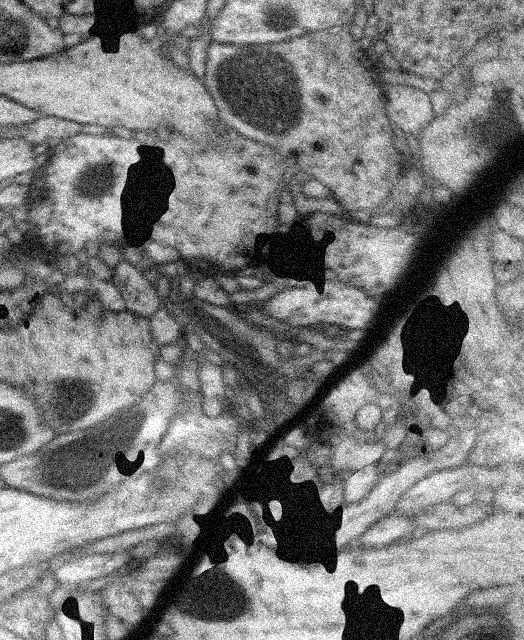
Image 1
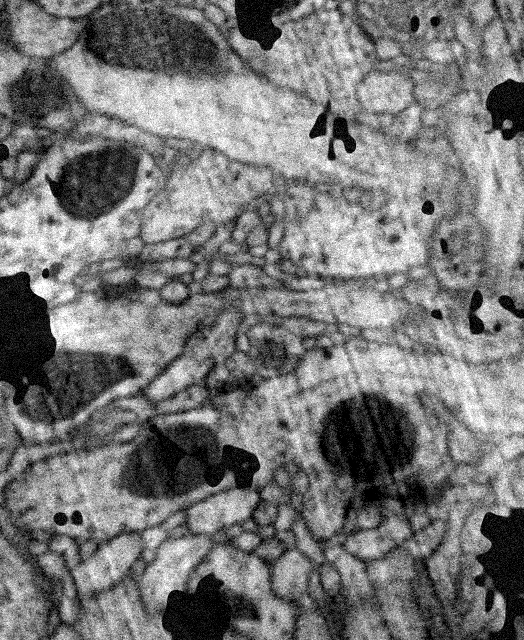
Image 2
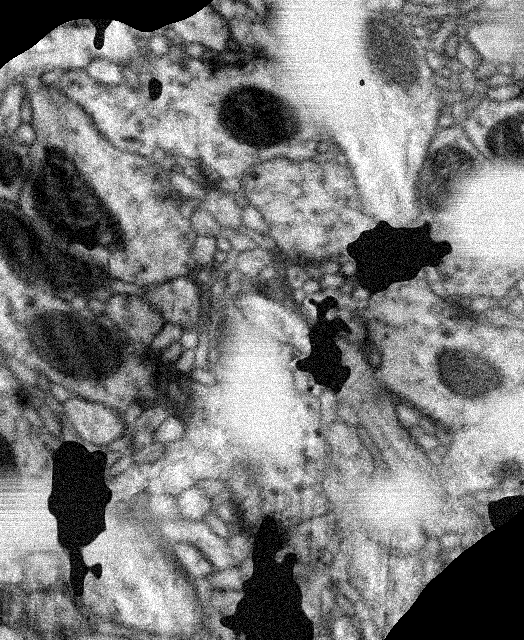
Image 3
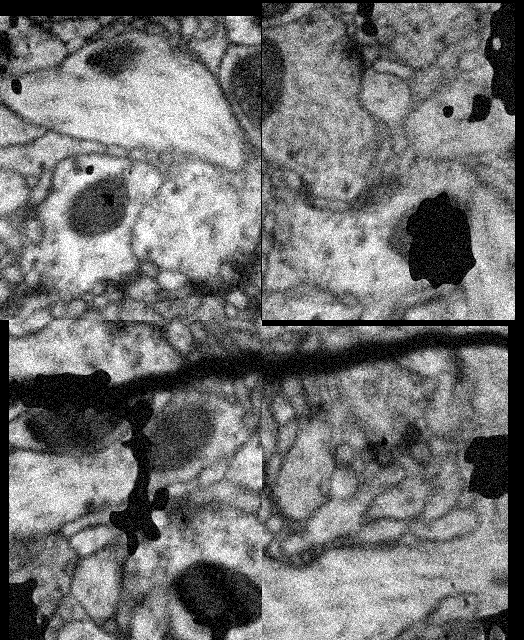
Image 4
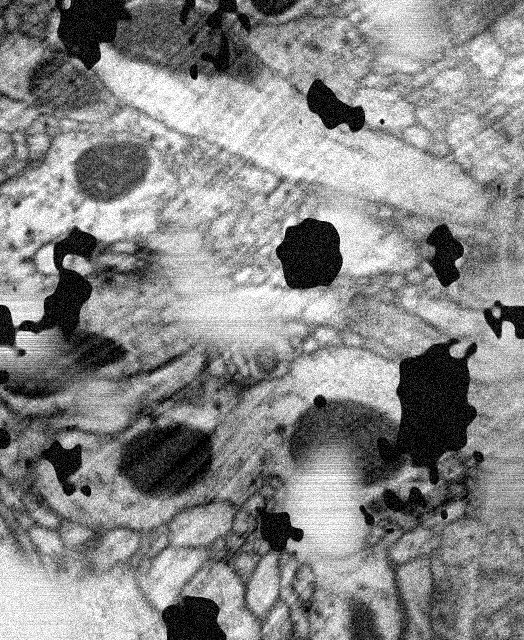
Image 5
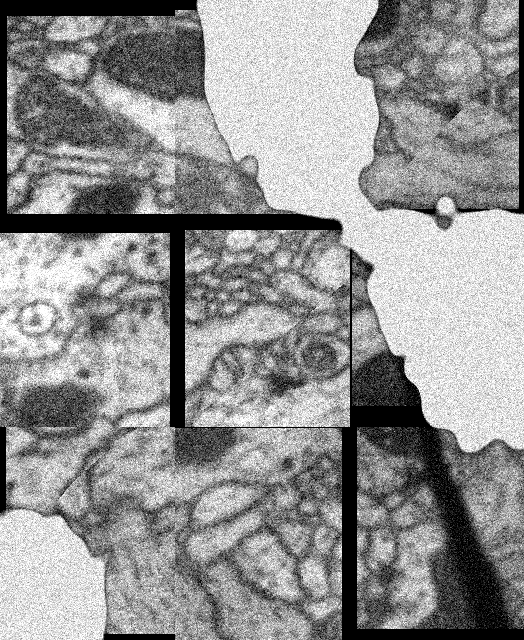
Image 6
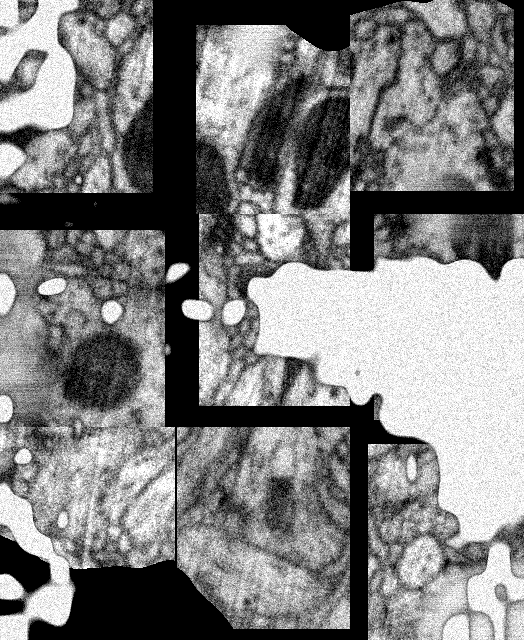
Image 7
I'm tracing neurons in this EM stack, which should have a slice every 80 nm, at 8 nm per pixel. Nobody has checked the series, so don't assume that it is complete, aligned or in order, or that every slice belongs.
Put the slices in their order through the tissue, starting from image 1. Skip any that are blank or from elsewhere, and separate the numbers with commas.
1, 4, 3, 7, 2, 5, 6

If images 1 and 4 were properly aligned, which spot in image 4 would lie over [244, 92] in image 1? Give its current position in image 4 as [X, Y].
[249, 94]

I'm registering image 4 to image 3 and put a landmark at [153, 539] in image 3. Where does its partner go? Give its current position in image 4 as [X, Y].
[352, 551]

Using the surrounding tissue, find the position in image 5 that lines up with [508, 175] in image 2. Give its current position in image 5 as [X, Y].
[512, 193]

